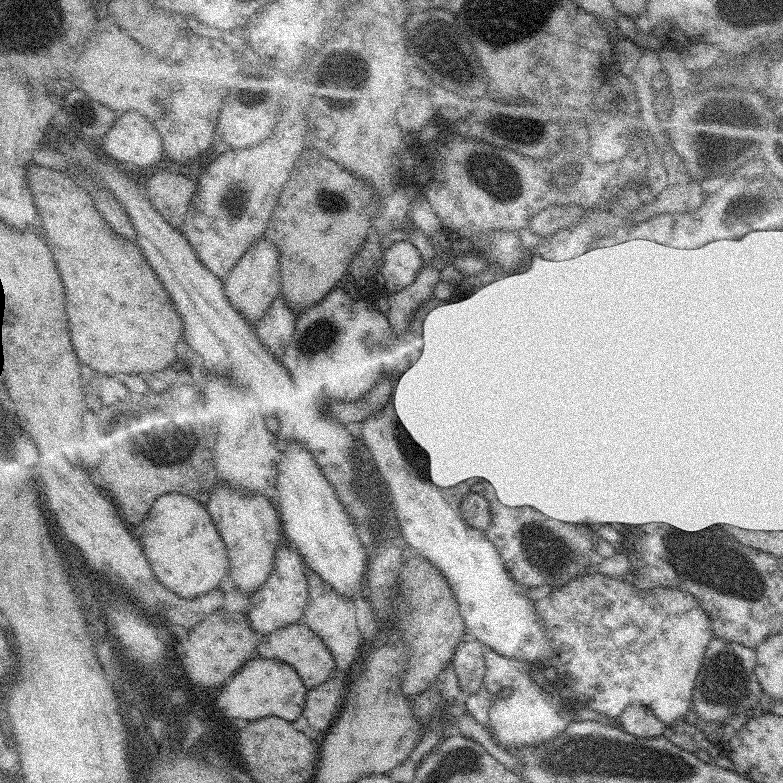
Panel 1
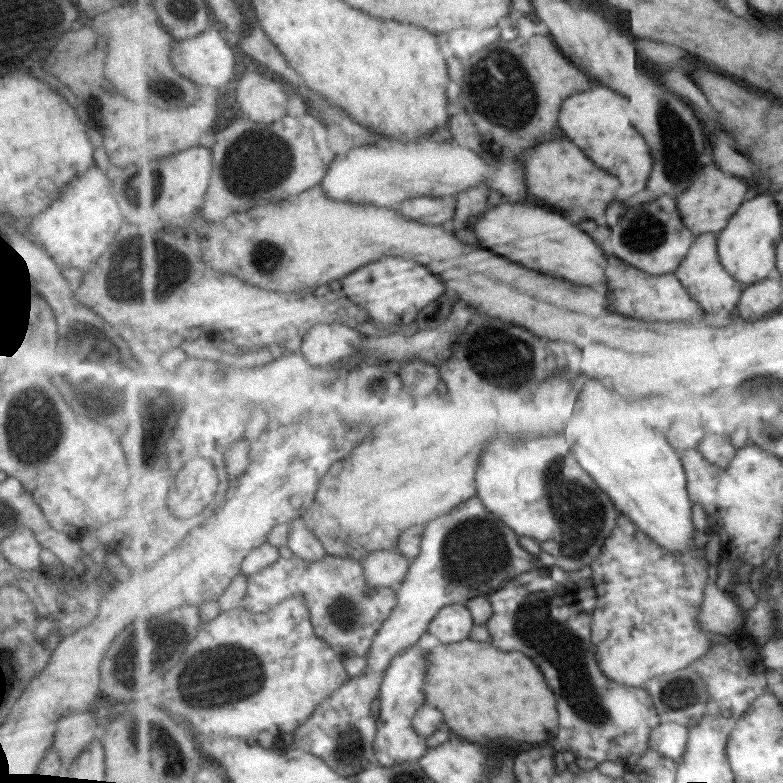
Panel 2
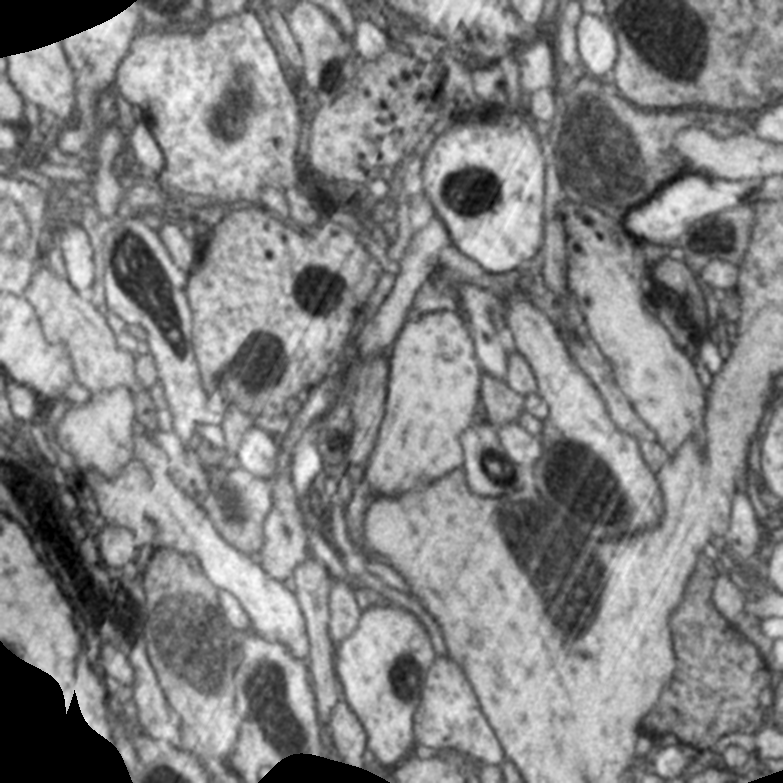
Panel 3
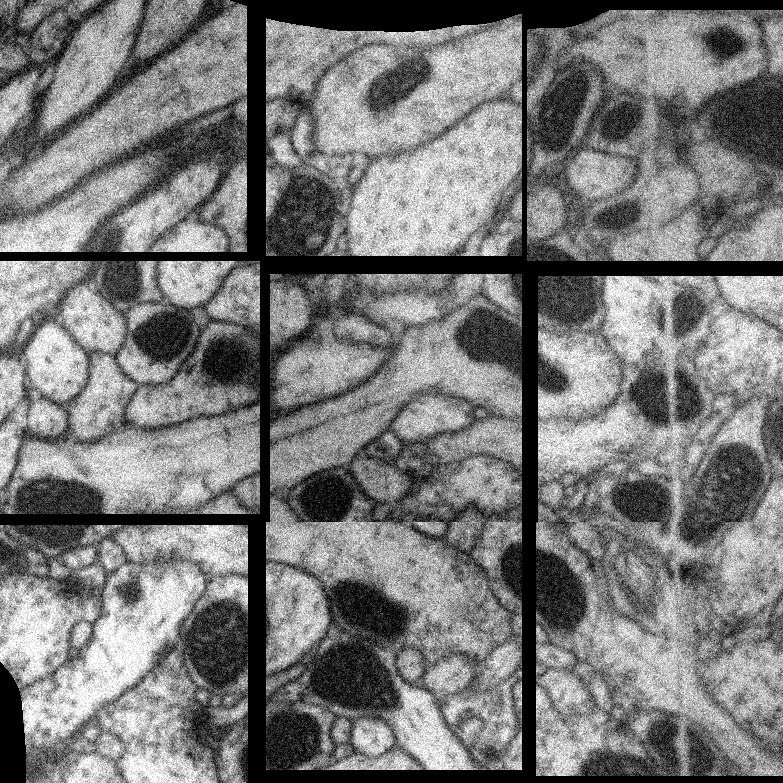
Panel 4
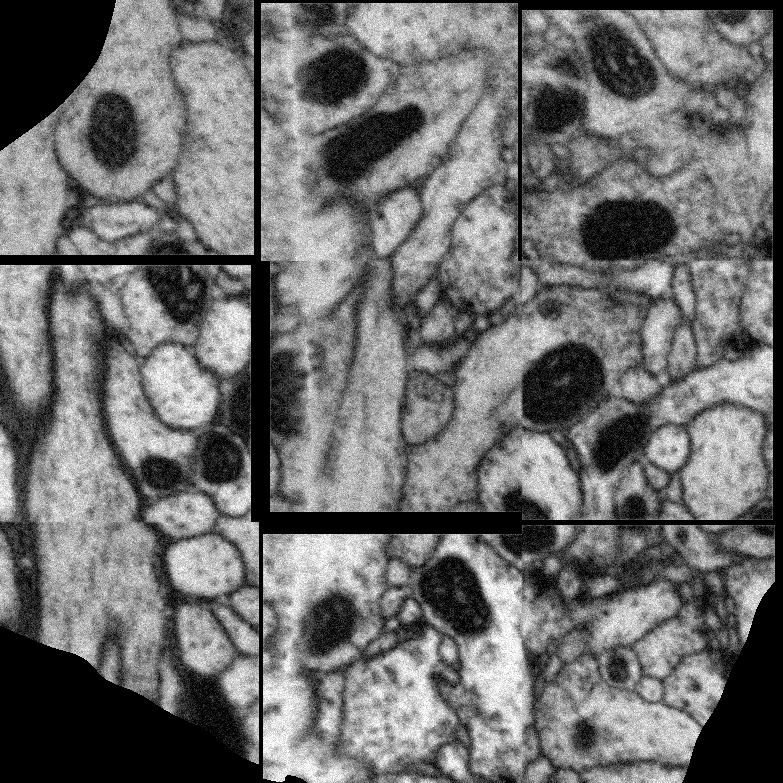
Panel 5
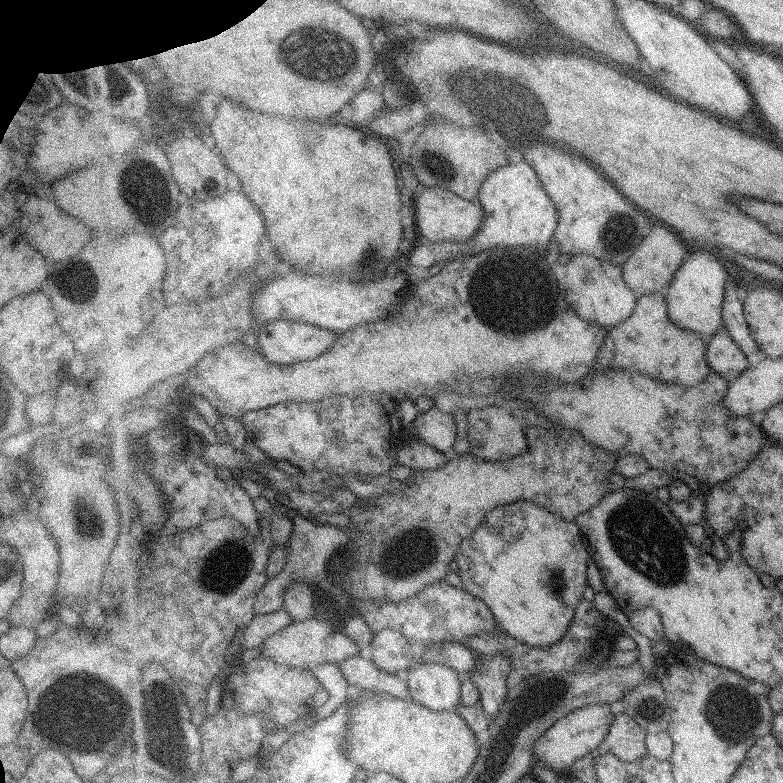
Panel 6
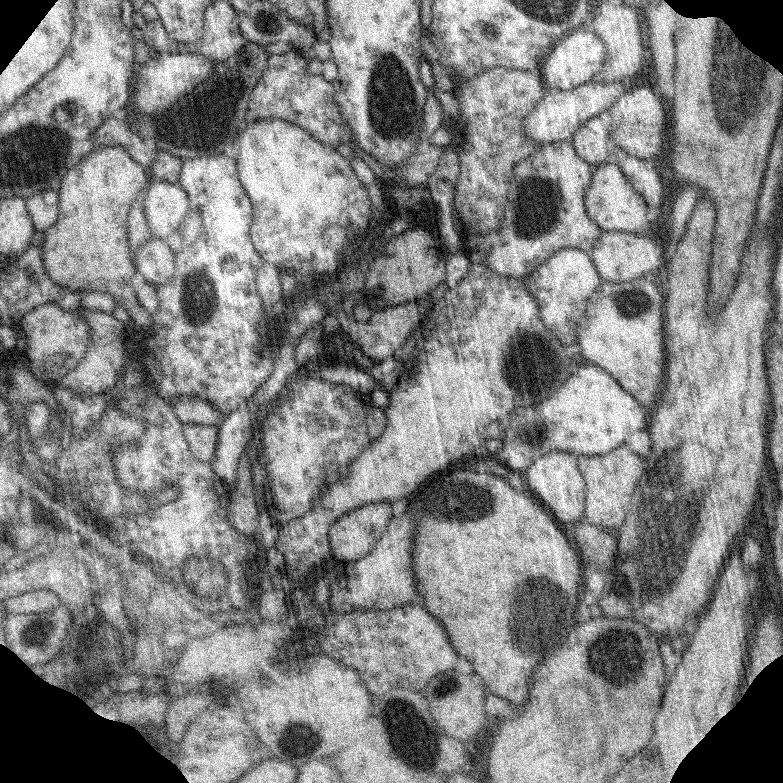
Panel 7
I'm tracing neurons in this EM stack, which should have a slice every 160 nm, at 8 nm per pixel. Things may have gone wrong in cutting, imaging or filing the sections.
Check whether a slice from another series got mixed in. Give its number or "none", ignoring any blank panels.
3

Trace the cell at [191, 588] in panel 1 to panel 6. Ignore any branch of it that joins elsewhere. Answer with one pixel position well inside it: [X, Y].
[517, 213]

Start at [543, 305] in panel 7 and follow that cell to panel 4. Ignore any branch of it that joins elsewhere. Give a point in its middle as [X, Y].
[160, 338]

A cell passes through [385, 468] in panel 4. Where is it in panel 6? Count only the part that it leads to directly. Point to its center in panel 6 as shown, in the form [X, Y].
[437, 429]

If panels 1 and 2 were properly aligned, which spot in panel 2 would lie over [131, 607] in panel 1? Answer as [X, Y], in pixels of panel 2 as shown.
[679, 98]

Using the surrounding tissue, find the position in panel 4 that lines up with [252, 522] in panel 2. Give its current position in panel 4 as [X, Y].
[566, 627]

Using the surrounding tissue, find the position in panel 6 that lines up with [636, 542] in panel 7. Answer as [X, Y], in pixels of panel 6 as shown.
[419, 107]

